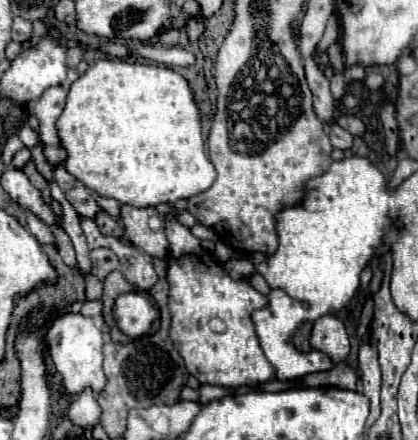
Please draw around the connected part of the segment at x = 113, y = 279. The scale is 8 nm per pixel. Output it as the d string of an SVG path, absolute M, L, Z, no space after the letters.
M112 271L108 273L108 277L104 279L104 297L102 297L102 303L106 303L106 299L114 301L116 295L120 293L130 293L134 291L134 287L122 277L120 271Z

